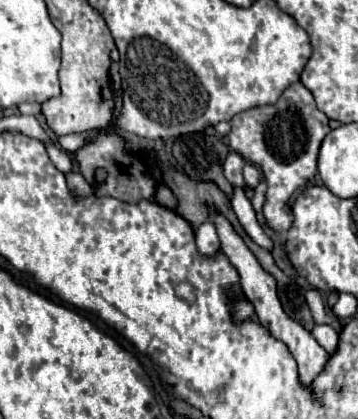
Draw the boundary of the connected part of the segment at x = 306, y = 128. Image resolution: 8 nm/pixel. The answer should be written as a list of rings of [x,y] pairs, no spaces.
[[[297,81],[283,91],[277,103],[241,111],[229,123],[229,147],[249,163],[261,167],[267,179],[269,189],[263,205],[265,223],[277,233],[289,231],[293,213],[287,209],[287,203],[291,195],[305,187],[317,173],[319,147],[323,137],[331,131],[327,115],[317,109],[311,91]]]

